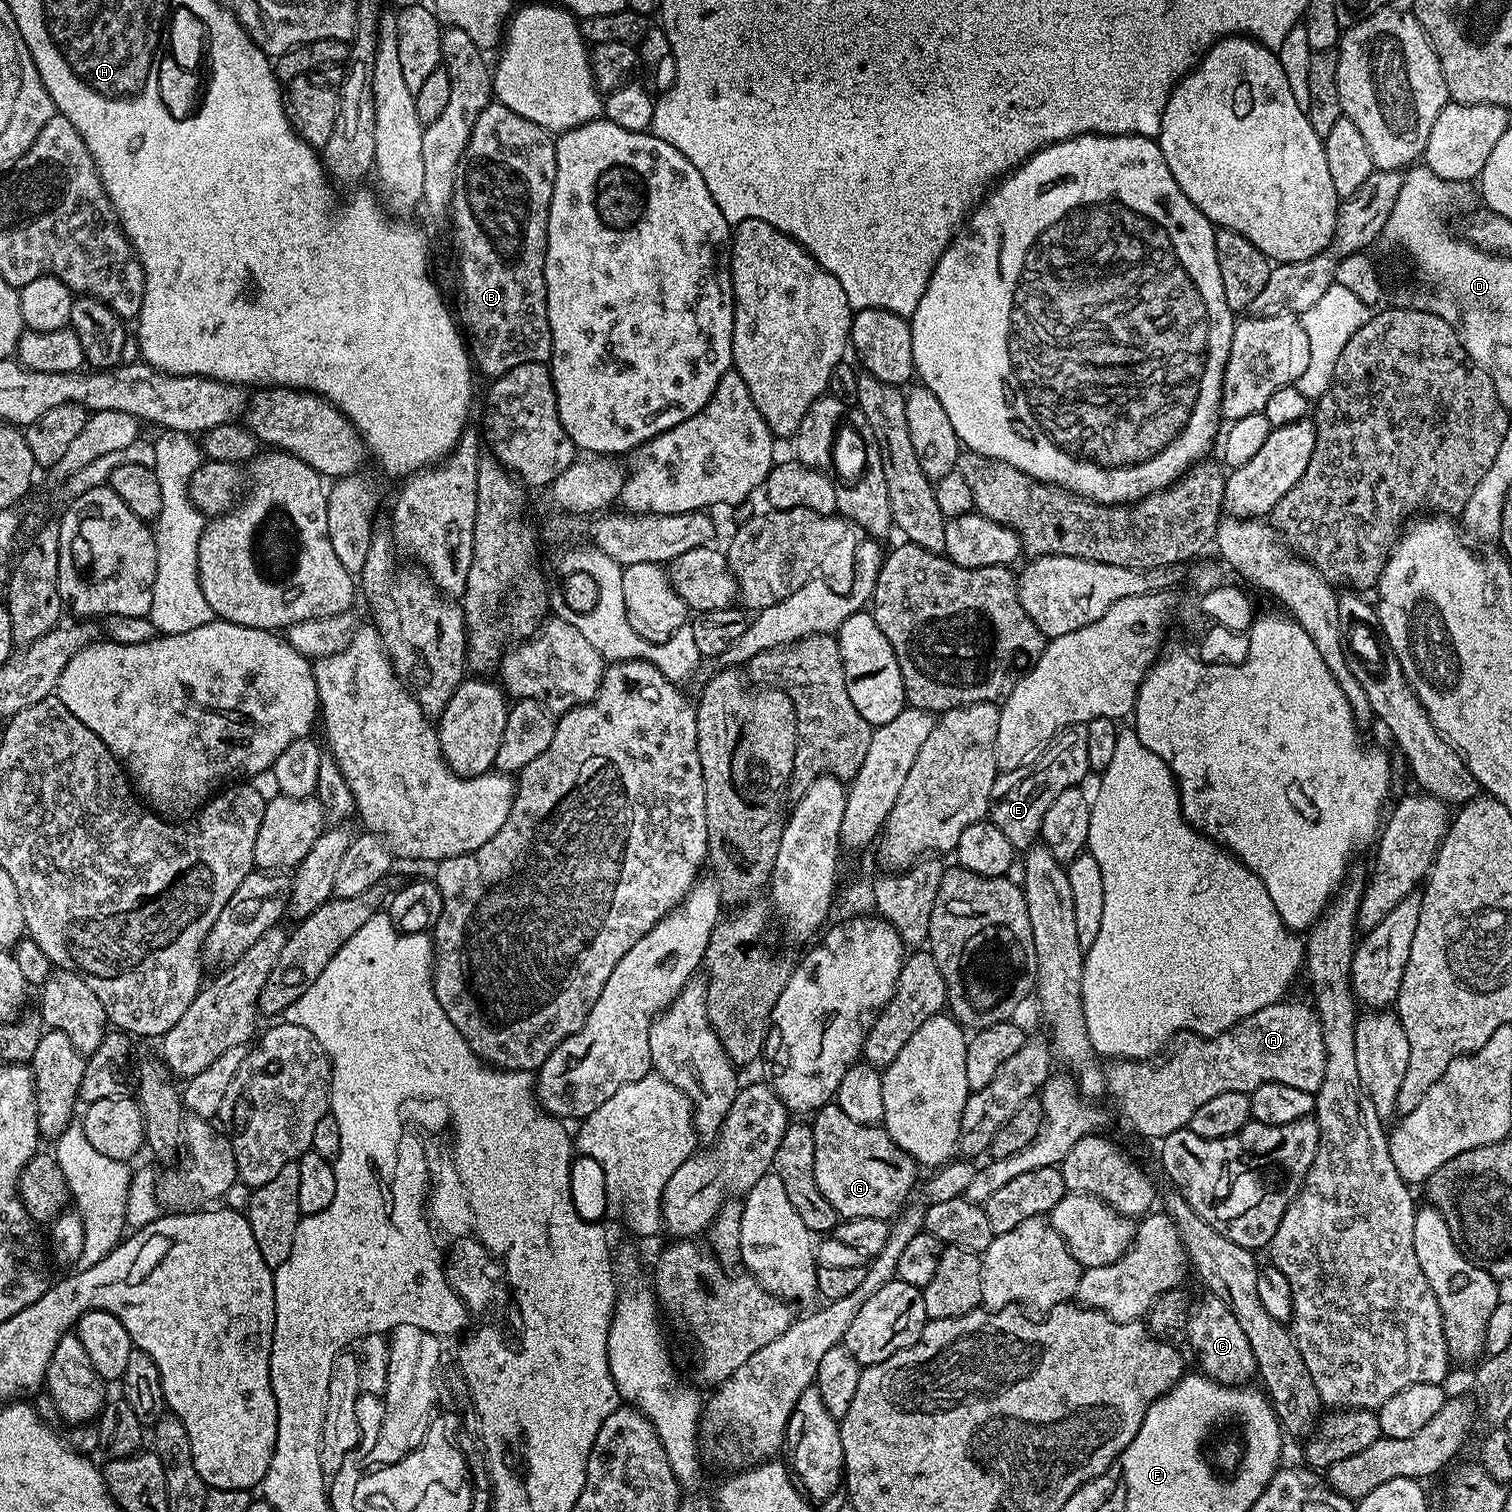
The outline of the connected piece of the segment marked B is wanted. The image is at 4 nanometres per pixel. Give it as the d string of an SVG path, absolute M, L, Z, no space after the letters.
M489 102L484 107L482 114L476 116L476 121L472 127L470 134L470 142L464 151L462 167L456 178L456 189L452 195L452 206L450 209L450 221L452 220L452 244L456 247L456 264L460 267L460 316L458 312L458 320L462 325L462 332L465 337L470 338L470 356L474 361L475 367L487 378L495 378L506 374L510 370L514 370L514 366L522 366L526 362L538 362L539 364L551 361L552 358L552 335L550 334L550 322L548 321L548 311L546 310L546 278L544 277L544 263L546 262L546 242L548 241L548 211L550 210L550 202L554 194L554 178L556 177L556 142L553 133L547 132L542 126L538 126L534 122L530 122L526 118L522 118L518 114L514 114L514 110L510 110L499 102Z

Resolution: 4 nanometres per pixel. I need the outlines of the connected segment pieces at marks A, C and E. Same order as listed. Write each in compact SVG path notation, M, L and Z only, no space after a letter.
M1281 1002L1271 1004L1250 1018L1239 1020L1230 1030L1207 1038L1195 1034L1189 1035L1185 1044L1171 1049L1172 1056L1160 1059L1121 1060L1109 1063L1106 1068L1106 1092L1116 1103L1120 1116L1140 1136L1163 1138L1174 1134L1179 1128L1186 1128L1190 1118L1198 1111L1198 1106L1218 1098L1218 1094L1227 1092L1252 1093L1255 1088L1270 1082L1282 1082L1282 1086L1294 1086L1297 1090L1306 1090L1315 1094L1322 1086L1322 1074L1326 1070L1326 1046L1322 1042L1322 1026L1315 1011L1304 1004Z
M1211 1294L1205 1295L1205 1300L1195 1301L1194 1307L1188 1313L1188 1344L1196 1351L1196 1360L1200 1363L1199 1371L1211 1380L1220 1384L1244 1386L1248 1379L1256 1376L1254 1350L1250 1350L1250 1342L1238 1326L1238 1318L1230 1314L1230 1310L1219 1298Z
M1073 726L1061 731L1051 744L1039 753L1033 768L1021 766L1018 770L1000 772L994 782L992 797L988 803L987 819L992 821L1006 838L1010 838L1013 849L1027 850L1040 840L1042 818L1050 810L1050 802L1062 794L1062 790L1083 785L1084 775L1090 769L1086 762L1086 734L1083 727Z

